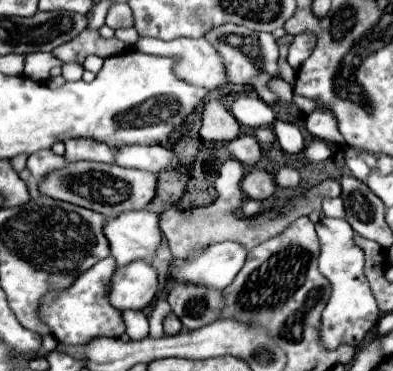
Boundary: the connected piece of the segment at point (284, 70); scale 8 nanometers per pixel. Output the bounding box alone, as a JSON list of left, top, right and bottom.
[278,45,297,88]

